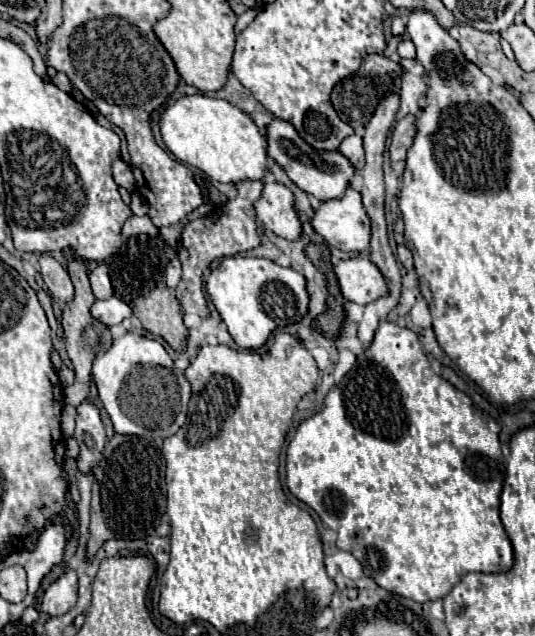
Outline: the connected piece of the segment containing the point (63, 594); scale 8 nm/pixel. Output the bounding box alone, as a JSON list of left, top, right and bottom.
[41,570,77,616]

